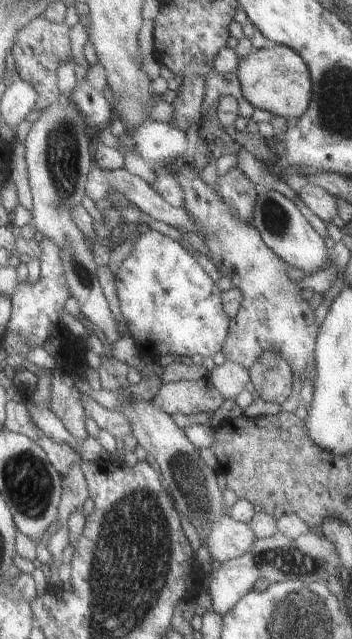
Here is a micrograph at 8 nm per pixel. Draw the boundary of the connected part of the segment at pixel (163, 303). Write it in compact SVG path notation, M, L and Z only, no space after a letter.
M149 229L138 236L129 257L123 261L119 272L116 275L116 288L120 300L121 313L123 313L127 325L129 325L129 329L131 329L135 344L139 347L141 355L151 357L153 362L164 362L180 356L192 358L195 355L200 355L203 358L212 358L223 350L225 343L227 343L227 339L229 339L229 335L231 334L231 323L233 323L233 321L231 317L227 315L226 304L223 303L224 292L217 287L215 279L203 269L203 265L199 263L198 259L195 258L195 255L189 253L188 248L185 249L179 241L174 241L171 237L167 237L167 235L163 235L163 233L155 231L155 229Z

